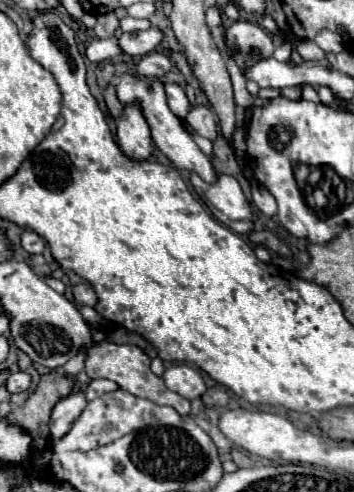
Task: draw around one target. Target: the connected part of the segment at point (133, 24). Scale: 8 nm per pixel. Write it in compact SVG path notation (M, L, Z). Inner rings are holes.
M123 17L121 19L121 25L119 25L119 29L121 31L127 31L127 33L131 33L131 31L143 31L143 29L149 29L151 27L151 23L149 23L149 19L133 19L133 17Z

